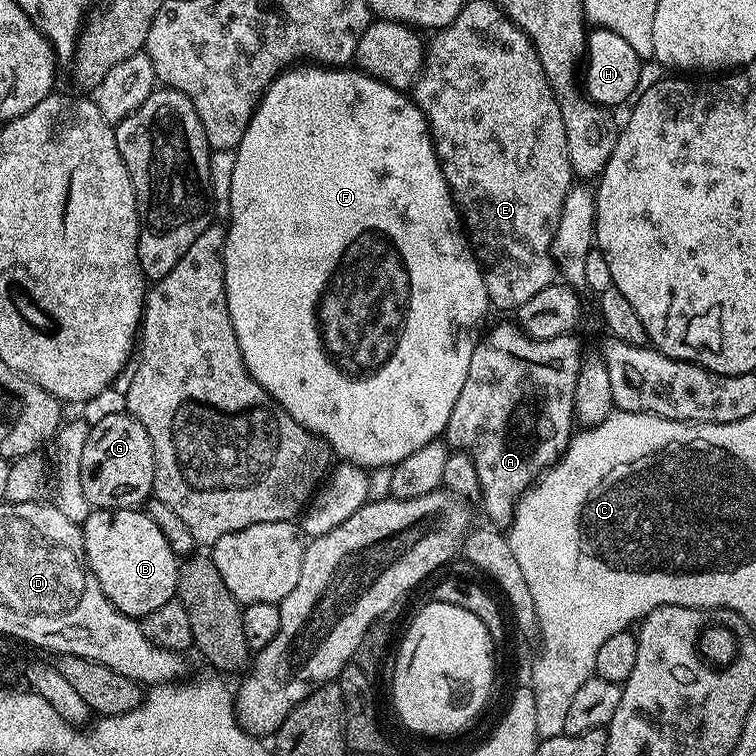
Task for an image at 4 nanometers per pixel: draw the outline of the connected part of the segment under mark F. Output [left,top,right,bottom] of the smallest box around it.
[224,66,490,470]

